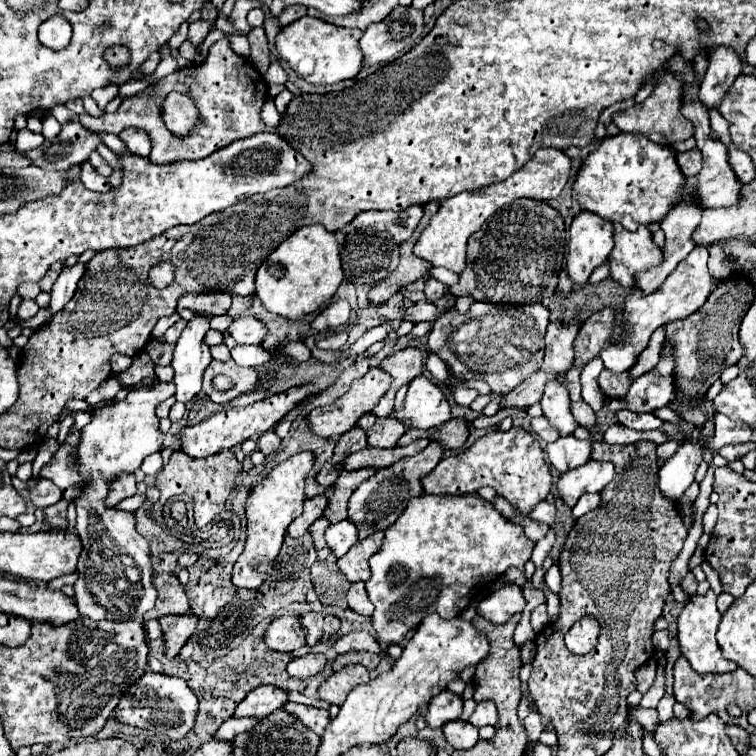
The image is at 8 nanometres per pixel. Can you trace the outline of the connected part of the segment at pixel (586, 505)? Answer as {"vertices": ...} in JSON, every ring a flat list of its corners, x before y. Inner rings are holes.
{"vertices":[[589,493,589,495,579,497,577,505,573,507,573,517,575,517,575,519,579,519,581,515,585,515,585,513,589,513,589,511,597,509,597,507,599,507,599,503,601,503,599,493]]}

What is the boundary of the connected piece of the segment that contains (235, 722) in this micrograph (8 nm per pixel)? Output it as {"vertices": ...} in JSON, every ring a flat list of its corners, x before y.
{"vertices":[[231,717,231,719,227,719,227,721,219,727,219,731,215,733,215,737,217,737,217,739,233,739,235,735,245,733,247,729,251,731,259,721,263,721,263,719,261,719,261,717,259,717,259,719,255,719,255,717,245,717,245,719,235,719,235,717]]}

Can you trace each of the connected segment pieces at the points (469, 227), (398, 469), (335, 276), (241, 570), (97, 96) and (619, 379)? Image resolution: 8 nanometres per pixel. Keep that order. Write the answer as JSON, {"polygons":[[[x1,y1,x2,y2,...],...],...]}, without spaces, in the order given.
{"polygons":[[[543,147,523,169,519,169,505,181,475,191,463,191,455,197,443,199,439,211,431,217,427,229,421,233,419,241,415,243,415,255,419,255,421,259,429,261,435,267,445,267,455,273,461,273,467,265,467,257,465,257,467,239,473,233,477,233,497,209,501,209,503,205,511,205,519,197,541,199,541,201,553,199,567,185,569,173,571,173,571,159,567,157,567,153,555,147]],[[431,441,421,453,417,453,413,457,405,457,403,461,397,461,395,465,391,465,387,469,379,469,373,477,369,477,367,481,363,481,357,487,357,491,349,499,349,519,355,521,355,525,359,529,359,539,365,539,375,529,387,529,391,523,397,521,397,517,405,511,407,501,411,499,409,491,419,491,419,495,423,493,419,481,423,475,427,475,429,471,435,469,435,465,443,457,443,453,445,453,443,445,439,441]],[[307,225,283,241,259,267,255,277,255,287,259,293,255,289,255,295,259,295,271,313,289,319,303,319,307,313,313,313,329,303,341,281,343,269,340,245,335,235,323,225]],[[301,451,287,461,279,463,269,471,269,475,251,489,251,495,245,503,247,511,247,543,243,553,233,565,233,585,243,589,257,589,273,569,273,561,283,545,285,531,289,523,301,515,305,503,305,477,309,475,315,463,313,451]],[[111,83,111,85,107,85,107,87,95,89,95,91,91,93,91,97,95,99,95,103,97,103,101,109,105,109,105,105,107,105,117,93,119,93,119,87,117,87,115,83]],[[603,369,601,375,599,375,599,387,603,391,605,397,609,399,617,399,617,401,623,401,629,387,631,387,633,379,629,375,629,371,623,371,623,373,613,373,609,369]]]}

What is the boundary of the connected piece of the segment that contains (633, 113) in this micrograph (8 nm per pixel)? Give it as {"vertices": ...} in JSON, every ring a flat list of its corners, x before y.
{"vertices":[[663,73,655,81,655,91,651,93,651,97,647,97,639,105,633,105,631,109,615,113,613,123,621,131,641,133,641,135,649,137,651,141,655,141,659,145,671,145,671,143,677,143,677,141,685,141,685,139,695,135,695,129,693,129,693,123,687,117,683,117,683,113,681,113,683,93,685,93,685,89,683,89,681,79,677,79,673,73]]}

